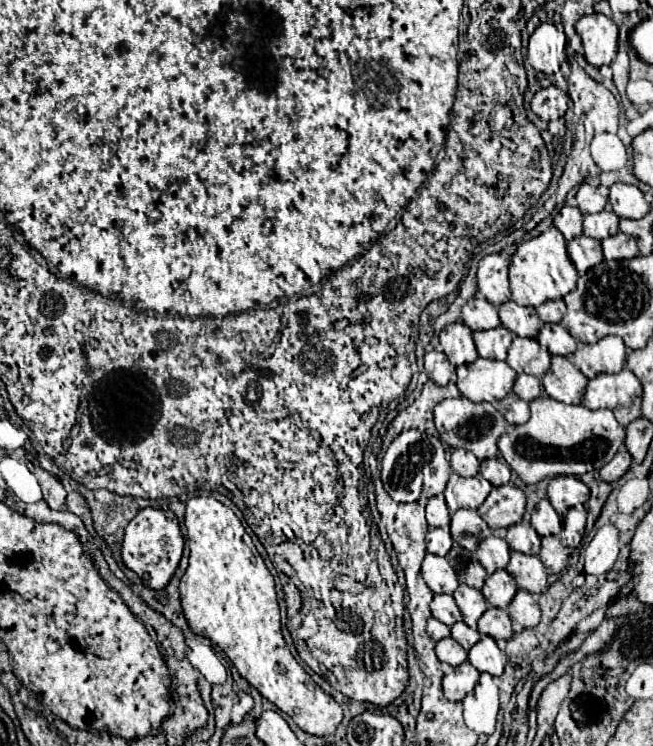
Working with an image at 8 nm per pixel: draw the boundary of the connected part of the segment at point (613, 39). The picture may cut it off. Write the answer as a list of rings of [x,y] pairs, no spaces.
[[[591,13],[577,21],[577,33],[583,39],[585,59],[593,67],[609,65],[617,55],[617,25],[603,13]]]

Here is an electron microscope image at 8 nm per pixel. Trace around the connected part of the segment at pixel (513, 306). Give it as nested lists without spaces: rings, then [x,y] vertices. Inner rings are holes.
[[[505,301],[499,307],[499,317],[503,327],[517,333],[519,337],[535,337],[541,327],[541,319],[537,317],[533,307],[521,307],[515,301]]]

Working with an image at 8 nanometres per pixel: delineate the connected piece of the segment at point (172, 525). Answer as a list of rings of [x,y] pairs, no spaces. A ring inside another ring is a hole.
[[[145,507],[141,509],[125,527],[125,539],[121,547],[121,559],[123,563],[139,575],[145,587],[153,591],[161,591],[171,581],[184,549],[184,537],[179,531],[177,517],[171,511]]]

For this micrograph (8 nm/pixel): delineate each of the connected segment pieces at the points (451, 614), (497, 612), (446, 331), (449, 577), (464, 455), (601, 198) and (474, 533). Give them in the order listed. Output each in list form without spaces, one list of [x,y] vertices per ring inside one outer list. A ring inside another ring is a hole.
[[[435,595],[431,601],[431,613],[435,619],[439,619],[441,623],[445,623],[449,627],[457,621],[463,621],[453,595]]]
[[[489,607],[481,619],[479,619],[479,633],[489,635],[493,639],[511,639],[513,637],[513,629],[511,629],[511,619],[503,609],[497,607]]]
[[[455,321],[443,327],[439,339],[443,345],[443,353],[453,365],[473,363],[479,357],[473,343],[473,331],[463,321]]]
[[[427,553],[423,559],[421,575],[433,593],[453,593],[459,587],[457,575],[445,557]]]
[[[455,449],[451,453],[451,467],[461,477],[475,477],[479,473],[479,459],[467,449]]]
[[[583,183],[577,191],[577,207],[581,213],[599,213],[607,205],[607,197],[593,185]]]
[[[457,509],[451,515],[451,537],[465,549],[475,551],[477,545],[491,535],[489,525],[479,517],[475,509]]]

